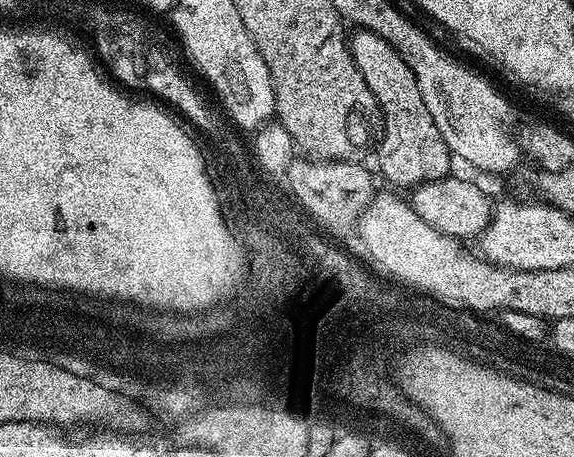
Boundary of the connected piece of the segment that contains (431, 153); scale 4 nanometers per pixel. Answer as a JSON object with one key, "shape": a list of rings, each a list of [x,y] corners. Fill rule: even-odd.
{"shape":[[[357,29],[354,34],[348,38],[353,62],[363,75],[363,83],[367,83],[381,107],[383,128],[380,130],[381,146],[377,149],[378,171],[391,184],[408,187],[450,176],[451,154],[447,143],[443,143],[443,135],[439,135],[439,127],[435,127],[435,119],[431,119],[431,111],[427,111],[423,103],[415,71],[403,63],[403,55],[399,55],[399,51],[395,51],[395,47],[378,33],[371,29]]]}

